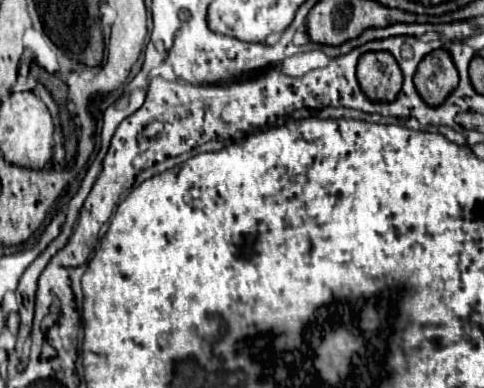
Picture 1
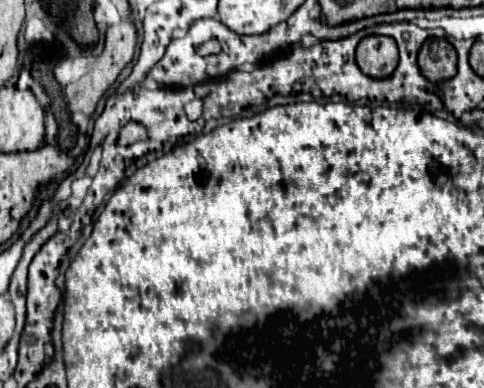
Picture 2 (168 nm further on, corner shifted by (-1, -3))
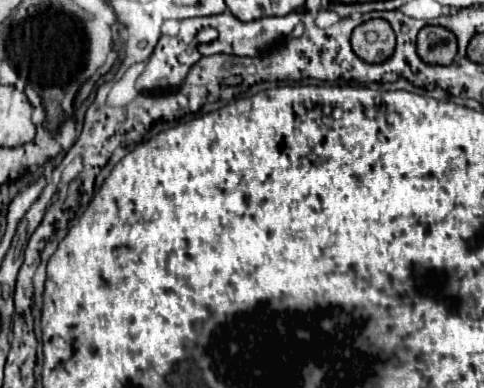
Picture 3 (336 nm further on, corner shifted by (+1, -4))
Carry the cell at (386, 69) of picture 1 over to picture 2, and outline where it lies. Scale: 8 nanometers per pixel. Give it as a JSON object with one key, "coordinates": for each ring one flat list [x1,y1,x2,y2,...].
{"coordinates":[[368,35,356,47,356,63,370,77,388,77,398,65,398,47,392,37]]}

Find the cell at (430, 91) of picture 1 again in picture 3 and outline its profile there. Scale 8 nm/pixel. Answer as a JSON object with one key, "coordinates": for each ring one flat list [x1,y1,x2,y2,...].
{"coordinates":[[424,26,418,34,418,56,426,64,452,64,456,56,456,38,442,26]]}

